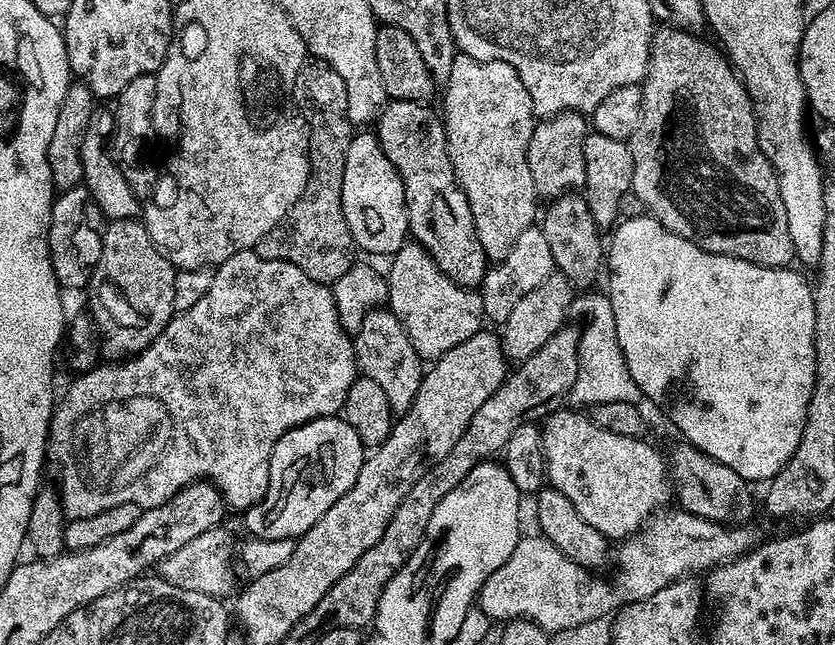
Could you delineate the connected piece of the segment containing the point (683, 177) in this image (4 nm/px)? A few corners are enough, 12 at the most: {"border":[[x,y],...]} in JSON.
{"border":[[657,31],[626,141],[666,230],[767,268],[796,251],[727,55]]}

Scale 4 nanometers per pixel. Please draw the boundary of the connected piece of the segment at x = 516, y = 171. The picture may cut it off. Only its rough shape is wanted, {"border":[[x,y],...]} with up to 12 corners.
{"border":[[454,58],[444,133],[489,261],[533,227],[532,99]]}

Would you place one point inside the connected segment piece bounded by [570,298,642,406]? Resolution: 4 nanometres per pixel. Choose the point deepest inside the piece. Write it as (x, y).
(603, 376)

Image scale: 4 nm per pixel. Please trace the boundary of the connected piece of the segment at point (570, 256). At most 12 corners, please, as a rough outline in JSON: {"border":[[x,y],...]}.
{"border":[[583,195],[555,197],[542,227],[573,285],[601,271],[606,248]]}

